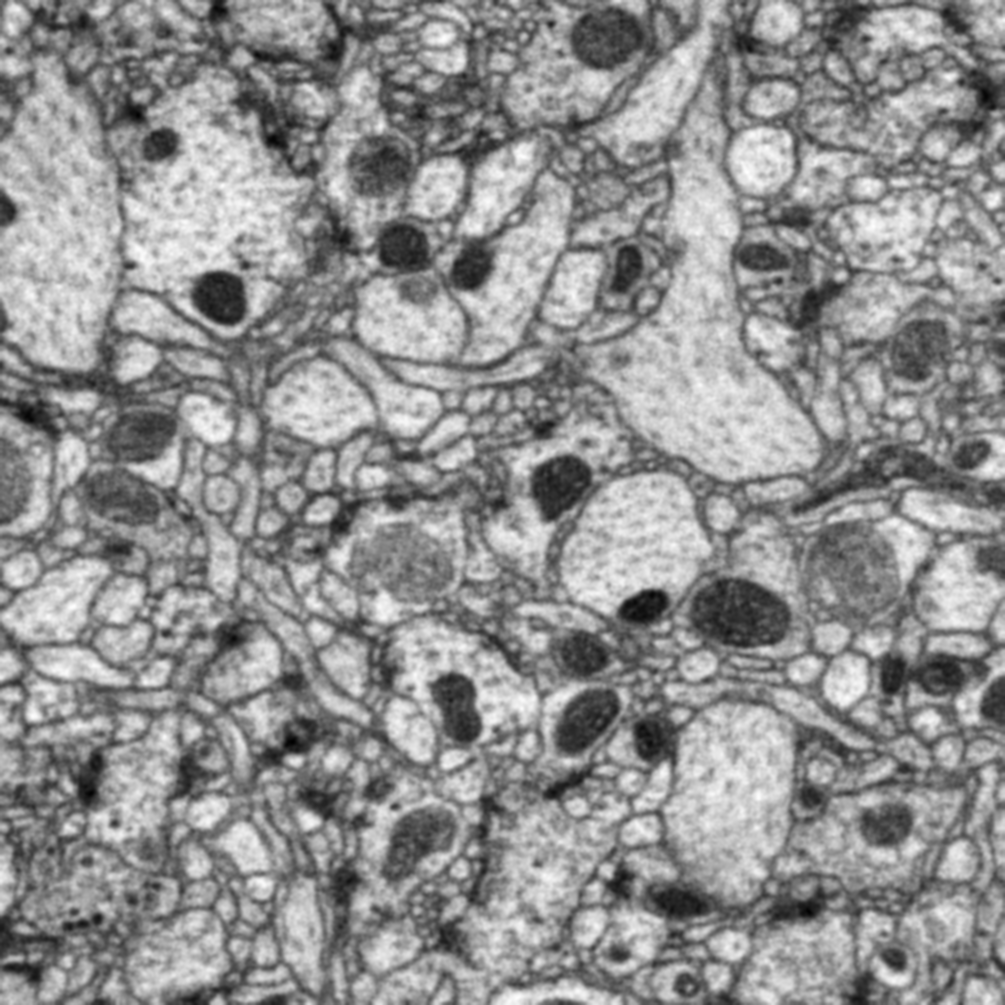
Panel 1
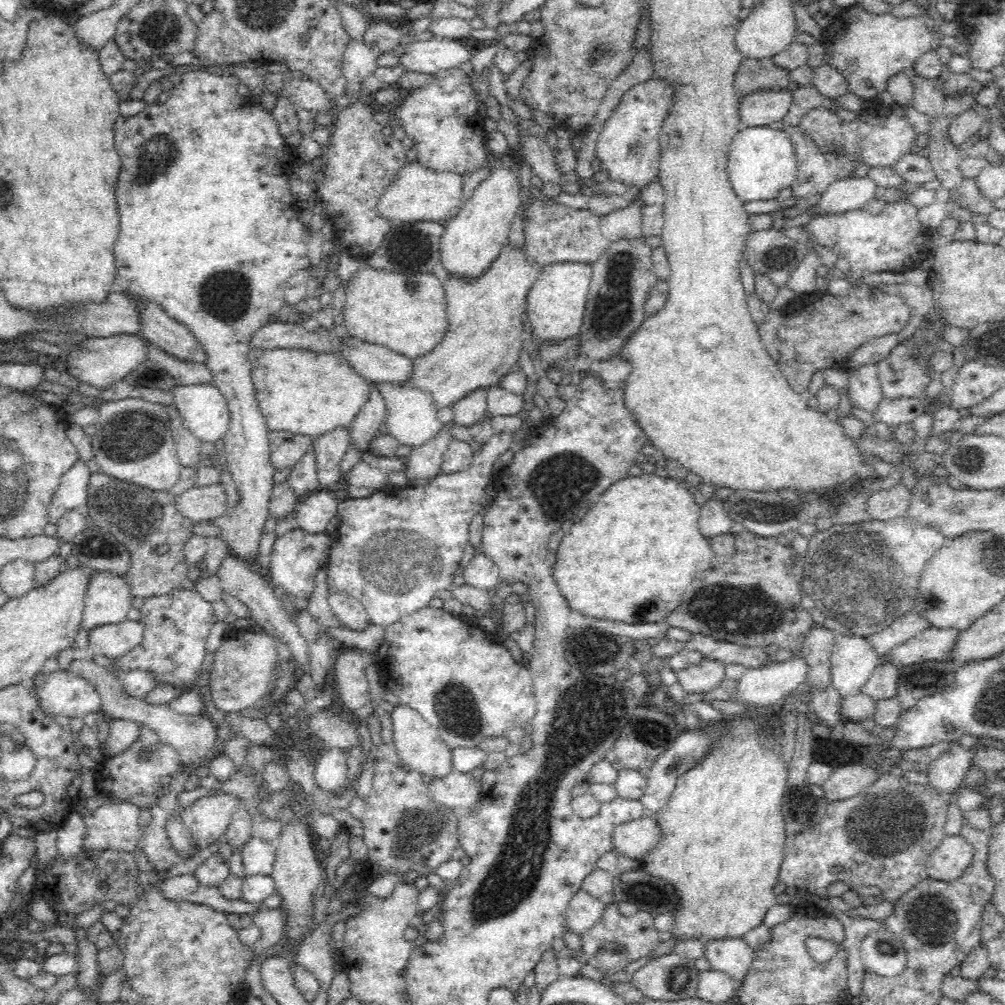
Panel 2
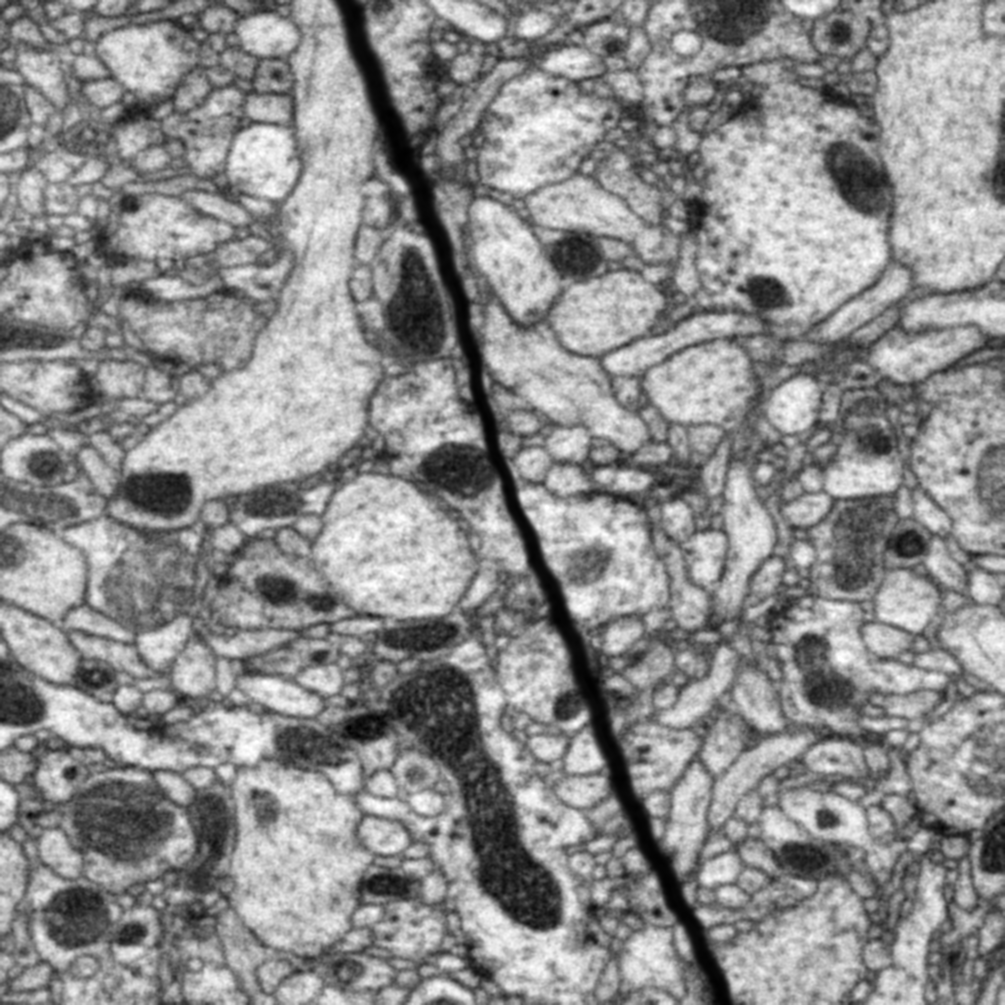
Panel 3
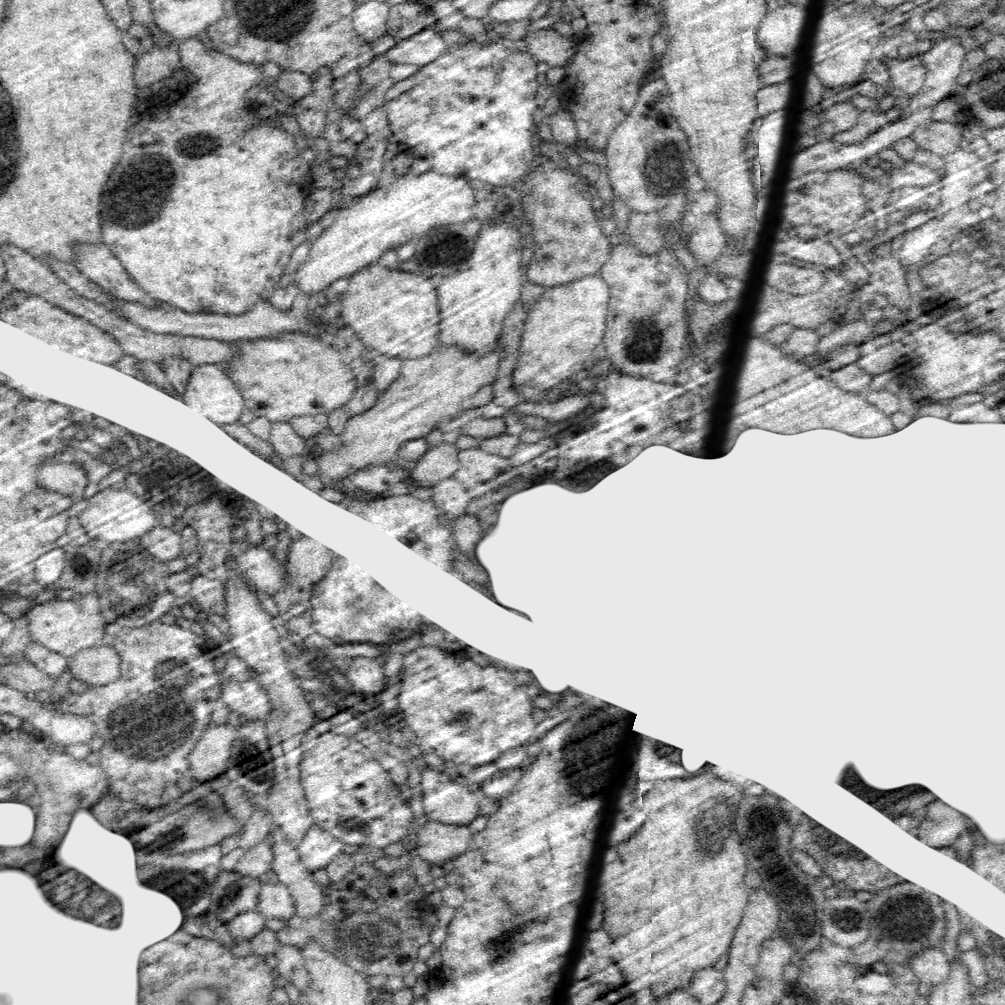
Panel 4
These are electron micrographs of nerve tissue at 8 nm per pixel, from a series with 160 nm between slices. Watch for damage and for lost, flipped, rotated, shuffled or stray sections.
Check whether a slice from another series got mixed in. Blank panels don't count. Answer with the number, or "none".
none

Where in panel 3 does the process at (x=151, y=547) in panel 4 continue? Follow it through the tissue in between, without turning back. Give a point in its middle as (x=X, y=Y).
(x=807, y=511)

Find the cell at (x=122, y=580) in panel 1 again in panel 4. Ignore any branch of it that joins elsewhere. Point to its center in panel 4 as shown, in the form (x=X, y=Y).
(x=66, y=627)

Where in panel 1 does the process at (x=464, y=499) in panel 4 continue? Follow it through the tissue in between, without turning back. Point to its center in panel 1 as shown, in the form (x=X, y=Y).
(x=454, y=424)

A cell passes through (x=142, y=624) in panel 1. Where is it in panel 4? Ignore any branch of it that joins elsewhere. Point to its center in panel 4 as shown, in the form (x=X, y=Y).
(x=101, y=665)

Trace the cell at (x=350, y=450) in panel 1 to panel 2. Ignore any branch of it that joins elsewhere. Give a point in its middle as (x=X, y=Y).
(x=366, y=426)

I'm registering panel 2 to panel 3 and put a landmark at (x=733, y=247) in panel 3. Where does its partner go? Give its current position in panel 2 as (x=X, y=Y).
(x=262, y=244)

